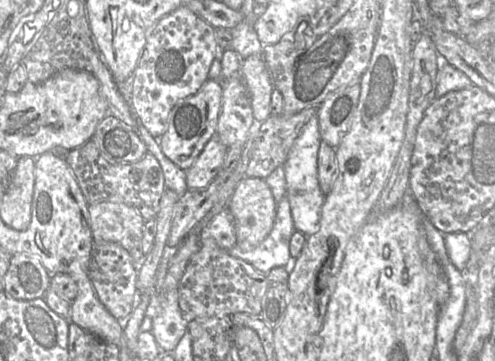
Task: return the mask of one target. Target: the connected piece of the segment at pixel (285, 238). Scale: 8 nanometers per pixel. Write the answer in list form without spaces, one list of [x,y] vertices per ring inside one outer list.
[[[287,195],[276,206],[272,230],[256,248],[245,251],[234,245],[228,253],[251,264],[257,271],[267,274],[275,267],[284,267],[290,258],[290,238],[295,231]]]

